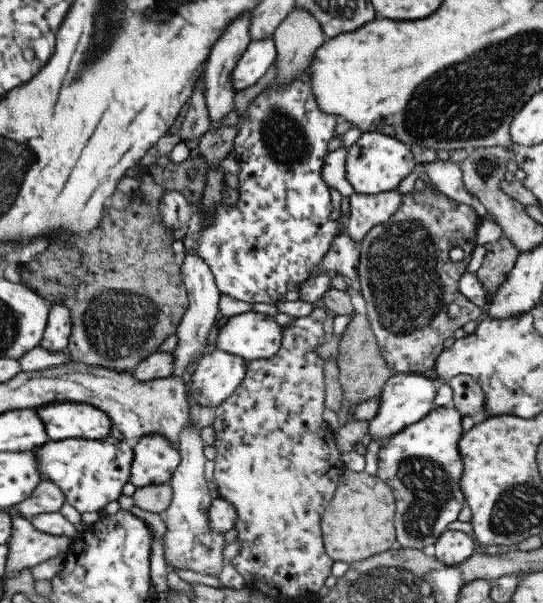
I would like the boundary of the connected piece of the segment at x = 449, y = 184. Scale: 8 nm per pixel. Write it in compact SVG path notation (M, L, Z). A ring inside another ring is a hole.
M437 158L436 161L424 163L424 171L428 173L428 177L435 185L435 189L464 205L473 207L478 217L484 219L487 209L478 201L475 195L472 195L465 188L463 173L458 163L450 162L450 160L443 161Z

